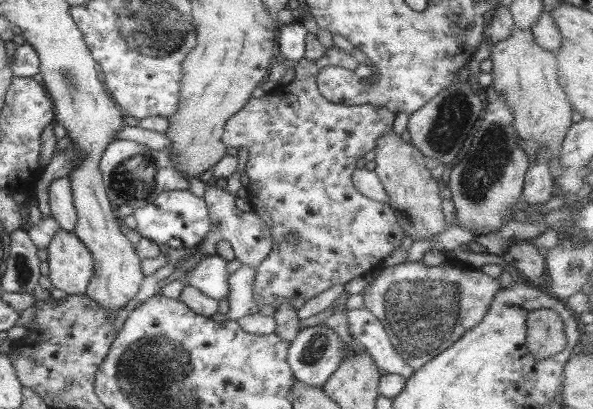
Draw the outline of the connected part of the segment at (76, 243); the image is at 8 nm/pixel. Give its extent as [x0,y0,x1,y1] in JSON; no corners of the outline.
[46,229,95,295]

